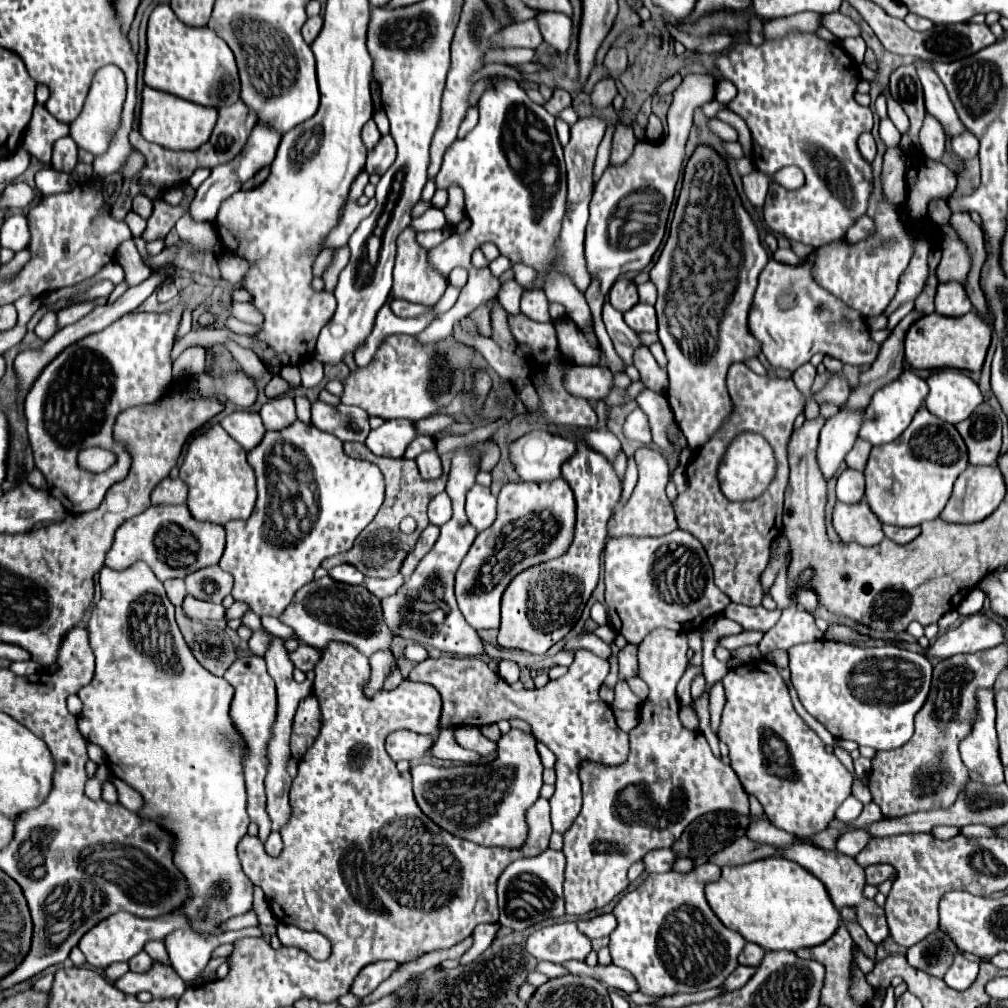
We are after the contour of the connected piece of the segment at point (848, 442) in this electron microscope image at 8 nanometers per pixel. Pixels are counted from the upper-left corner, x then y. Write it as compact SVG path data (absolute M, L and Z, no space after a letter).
M840 410L824 424L818 444L818 466L826 480L832 480L836 476L840 464L854 446L860 422L862 422L862 412Z

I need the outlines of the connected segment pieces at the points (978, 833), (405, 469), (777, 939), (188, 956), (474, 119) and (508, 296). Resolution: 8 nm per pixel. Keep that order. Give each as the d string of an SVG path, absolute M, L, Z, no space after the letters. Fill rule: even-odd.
M966 826L966 828L960 828L960 834L968 836L968 838L986 838L986 836L994 836L994 828L988 828L988 826Z
M344 442L344 450L346 450L348 456L368 460L368 462L376 464L382 470L382 474L386 478L386 498L384 498L384 504L380 508L380 512L364 528L364 532L358 536L358 540L354 542L354 546L348 552L342 552L338 556L326 558L322 562L322 568L330 570L330 568L346 562L346 564L354 564L364 576L372 576L372 578L390 578L390 576L396 576L400 572L400 566L406 560L408 552L414 550L414 544L420 538L420 532L430 524L426 510L428 510L428 504L430 504L432 496L444 490L444 486L446 486L446 474L440 476L438 480L422 480L422 476L418 472L418 466L414 464L414 460L408 460L408 458L390 460L390 458L374 456L366 448L366 444L360 444L360 442ZM404 516L416 518L418 528L416 528L414 534L402 534L400 532L398 524L400 524L400 520Z
M778 856L734 868L724 866L722 878L706 886L706 900L726 928L736 930L746 942L754 942L764 950L798 950L822 944L838 930L840 924L840 910L832 906L826 886L814 874L806 872L806 868L798 868L798 864Z
M257 926L210 936L194 930L174 930L170 936L166 936L164 944L170 962L174 970L182 976L182 980L194 980L208 964L214 948L218 948L220 944L230 944L245 936L261 937L262 931Z
M478 108L468 110L468 116L464 118L464 124L462 124L460 130L458 130L458 138L464 138L476 124L478 124Z
M511 279L501 286L497 295L500 304L510 314L520 313L520 300L523 294L523 288L515 281Z

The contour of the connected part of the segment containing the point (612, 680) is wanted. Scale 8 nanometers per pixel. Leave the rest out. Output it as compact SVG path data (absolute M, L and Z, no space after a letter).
M613 654L610 656L610 672L604 681L604 685L614 688L618 680L618 658Z

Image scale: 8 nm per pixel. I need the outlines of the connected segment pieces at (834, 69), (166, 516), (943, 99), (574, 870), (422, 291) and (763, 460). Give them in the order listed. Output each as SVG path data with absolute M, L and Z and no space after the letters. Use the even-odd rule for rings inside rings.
M792 30L782 38L764 40L760 46L754 46L748 40L738 42L728 54L716 58L716 70L724 80L730 80L738 88L736 98L726 106L728 110L736 112L752 132L754 148L750 158L754 166L762 174L774 176L784 166L794 164L806 176L806 184L798 190L786 190L784 186L770 182L764 204L766 226L774 234L782 234L788 240L802 242L812 248L840 240L846 228L854 224L858 216L866 214L868 196L872 190L870 164L856 148L858 136L872 130L872 112L868 106L860 106L854 100L856 86L860 82L854 60L844 52L842 46L822 40L816 32L806 34Z
M150 506L140 516L126 520L118 530L112 548L106 554L106 566L124 570L136 560L146 562L164 582L170 578L186 578L188 574L214 566L224 552L224 526L214 522L198 522L188 508L182 506Z
M914 60L916 72L920 76L922 88L924 88L924 98L926 98L926 112L932 114L934 118L938 118L944 126L944 132L950 136L956 136L964 130L964 124L960 122L948 92L940 80L940 76L934 72L934 68L930 64L926 64L924 60Z
M656 628L654 632L650 632L646 636L646 640L642 640L642 644L638 646L638 676L648 684L650 688L650 694L648 698L642 702L640 710L638 710L638 716L640 716L640 722L636 728L630 730L630 754L626 758L626 764L620 764L620 766L604 766L604 764L594 764L594 762L582 762L580 768L578 768L578 774L580 774L580 782L582 782L582 794L584 794L584 804L582 804L582 810L578 814L578 818L574 820L574 824L564 832L564 856L566 856L566 880L564 880L564 902L566 902L566 914L570 916L582 916L590 910L596 910L596 908L602 908L606 906L614 896L618 896L620 892L624 892L628 888L628 878L626 878L626 872L628 868L642 860L642 856L650 850L656 850L656 848L670 848L674 844L674 840L678 840L678 836L684 832L684 828L694 822L698 816L706 814L706 812L718 812L718 810L730 810L730 812L738 812L742 816L750 816L750 808L748 808L748 794L746 790L742 788L736 772L726 766L724 762L720 762L710 746L708 746L708 740L706 736L700 732L700 730L688 730L682 726L680 718L678 718L678 712L680 712L680 700L676 696L676 684L678 680L682 678L686 666L688 666L688 658L686 658L686 652L688 652L688 642L686 642L686 634L684 632L674 632L674 630L668 630L668 628ZM658 768L664 768L668 772L668 778L660 780L658 778Z
M412 226L406 228L398 236L398 254L393 269L393 298L404 298L408 302L434 306L442 298L444 290L446 290L446 278L440 272L436 272L436 268L430 268L428 250L416 242L416 230Z
M744 432L730 444L728 452L724 454L724 460L720 462L718 468L718 480L722 494L728 500L754 500L762 496L762 492L770 486L770 480L774 480L774 472L776 472L776 460L770 444L758 434Z

